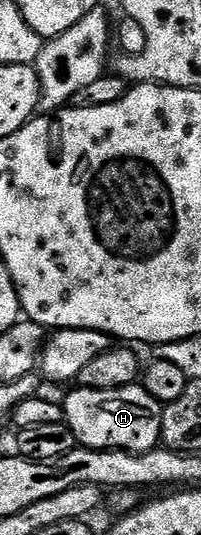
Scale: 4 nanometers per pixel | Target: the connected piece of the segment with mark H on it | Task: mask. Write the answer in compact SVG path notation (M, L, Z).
M141 384L121 386L115 390L78 386L64 401L64 421L79 447L147 454L159 445L162 437L162 408L163 403L157 402Z

